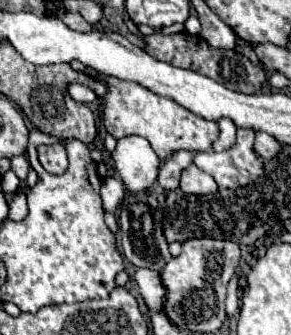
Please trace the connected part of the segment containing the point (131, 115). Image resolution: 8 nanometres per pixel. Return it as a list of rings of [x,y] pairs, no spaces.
[[[99,77],[99,79],[103,79],[109,85],[109,93],[105,95],[105,111],[103,111],[105,129],[117,139],[125,135],[141,135],[151,143],[153,151],[161,159],[167,159],[179,149],[209,151],[213,141],[219,137],[217,123],[197,117],[195,113],[187,111],[173,99],[161,97],[145,87],[139,87],[137,83],[127,83],[111,77]]]

